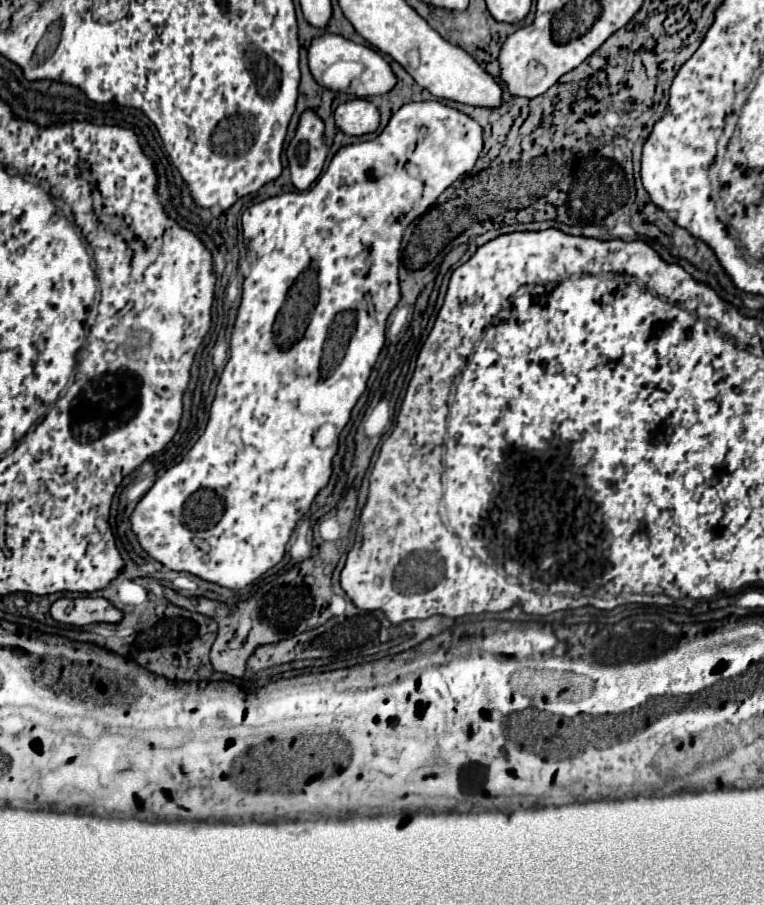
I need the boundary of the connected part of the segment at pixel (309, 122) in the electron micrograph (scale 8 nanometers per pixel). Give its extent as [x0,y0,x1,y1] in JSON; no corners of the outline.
[285,109,329,191]

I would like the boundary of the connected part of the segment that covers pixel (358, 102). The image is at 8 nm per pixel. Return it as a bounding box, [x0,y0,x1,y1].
[335,99,379,135]

